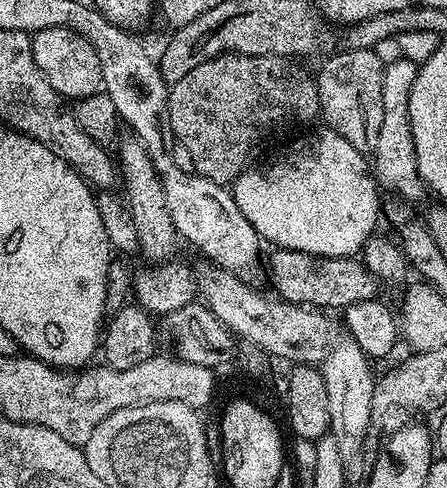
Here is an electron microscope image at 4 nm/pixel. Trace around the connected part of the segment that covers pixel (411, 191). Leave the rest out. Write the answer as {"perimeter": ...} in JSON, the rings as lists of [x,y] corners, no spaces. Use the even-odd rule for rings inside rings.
{"perimeter":[[[402,57],[385,65],[382,72],[382,129],[374,155],[374,177],[377,183],[385,191],[388,189],[393,195],[409,200],[417,200],[426,194],[426,187],[418,172],[414,136],[410,128],[410,88],[416,79],[417,69],[417,63]]]}

